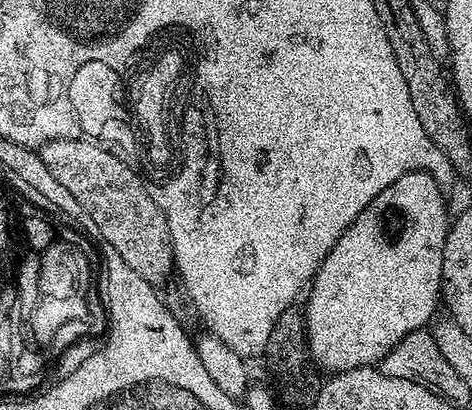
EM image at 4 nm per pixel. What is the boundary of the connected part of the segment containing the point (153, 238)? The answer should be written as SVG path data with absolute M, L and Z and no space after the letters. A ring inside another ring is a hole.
M68 136L47 142L38 151L45 168L53 175L53 180L57 180L57 184L61 184L69 192L73 192L73 200L77 200L77 204L85 208L91 222L97 224L97 232L101 232L101 236L105 236L105 240L113 244L113 248L117 248L121 260L125 260L125 264L129 264L129 268L133 268L137 276L145 276L145 280L153 284L160 284L159 282L165 281L170 274L172 277L175 257L171 247L169 224L161 208L157 208L153 196L149 196L147 183L132 166L126 166L123 160L106 146L83 136L74 137Z

